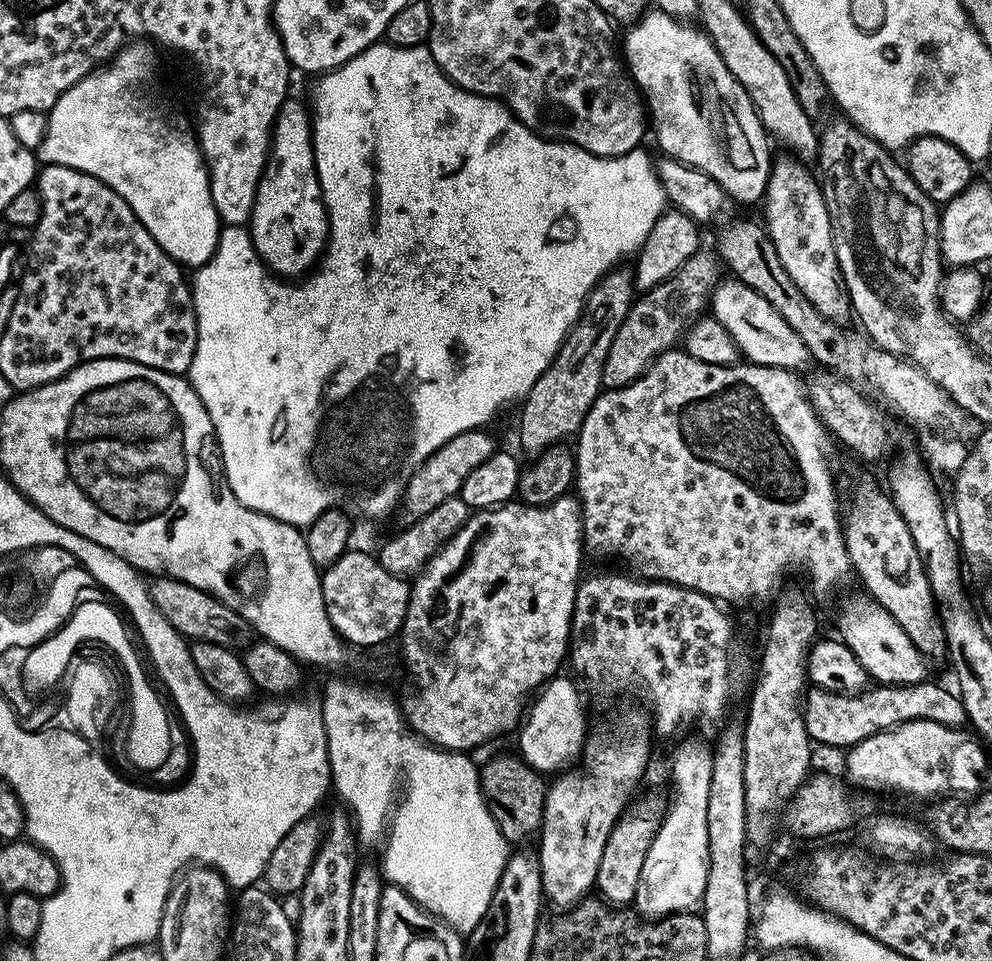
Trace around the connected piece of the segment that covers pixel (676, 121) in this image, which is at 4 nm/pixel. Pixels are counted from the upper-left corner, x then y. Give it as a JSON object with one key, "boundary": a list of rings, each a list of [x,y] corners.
{"boundary":[[[659,10],[645,11],[625,32],[628,33],[624,40],[622,36],[622,59],[640,90],[650,117],[651,131],[652,128],[656,131],[656,140],[664,151],[661,153],[710,174],[733,201],[752,204],[756,200],[757,203],[768,191],[768,176],[774,163],[773,157],[768,157],[770,137],[746,90],[742,90],[734,74],[726,70],[726,62],[722,62],[714,42],[699,27],[670,18],[670,14]]]}

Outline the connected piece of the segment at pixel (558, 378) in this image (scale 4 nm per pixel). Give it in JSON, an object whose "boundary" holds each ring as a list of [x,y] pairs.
{"boundary":[[[617,266],[603,276],[584,302],[584,310],[576,319],[576,325],[570,329],[567,338],[562,342],[558,354],[552,360],[552,365],[534,382],[534,386],[524,397],[520,408],[520,448],[535,458],[552,445],[567,441],[567,436],[575,437],[579,433],[582,422],[590,410],[590,406],[602,391],[602,370],[606,366],[606,354],[610,354],[610,342],[614,342],[614,334],[618,334],[618,326],[632,309],[634,299],[634,276],[624,266]]]}

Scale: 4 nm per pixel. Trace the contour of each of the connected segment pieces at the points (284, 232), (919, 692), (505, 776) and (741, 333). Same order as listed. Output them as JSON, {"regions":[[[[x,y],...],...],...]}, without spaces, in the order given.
{"regions":[[[[295,98],[284,101],[276,116],[276,123],[272,125],[268,160],[264,163],[264,172],[260,175],[260,185],[256,187],[256,201],[252,207],[250,231],[256,253],[261,261],[281,278],[303,277],[321,259],[326,247],[328,213],[324,211],[324,197],[320,195],[320,179],[314,162],[312,120],[309,109],[307,112]]],[[[926,679],[920,684],[881,684],[856,696],[809,687],[802,701],[808,739],[817,745],[847,750],[874,734],[911,720],[929,720],[950,728],[967,725],[968,715],[959,695],[951,687],[932,683],[931,679]]],[[[519,755],[496,756],[480,768],[480,790],[488,801],[488,809],[500,833],[509,845],[520,846],[527,836],[535,837],[544,820],[544,798],[546,780],[532,767],[529,761]]],[[[735,278],[721,279],[710,297],[710,312],[734,338],[740,348],[740,355],[753,364],[764,364],[767,368],[800,370],[810,357],[798,334],[787,325],[778,310],[758,290],[751,289]]]]}

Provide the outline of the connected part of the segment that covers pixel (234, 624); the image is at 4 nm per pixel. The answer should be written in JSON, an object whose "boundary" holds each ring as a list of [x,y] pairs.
{"boundary":[[[165,576],[155,580],[155,583],[149,585],[155,608],[185,639],[208,641],[235,652],[245,649],[253,641],[254,633],[249,624],[236,611],[208,592]]]}

